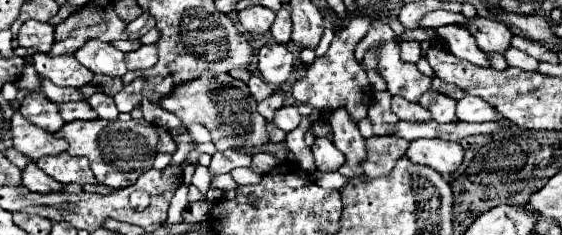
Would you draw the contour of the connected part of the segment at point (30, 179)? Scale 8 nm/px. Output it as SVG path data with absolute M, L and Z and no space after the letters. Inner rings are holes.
M30 163L22 171L22 179L24 179L24 185L28 187L28 191L32 191L32 193L60 193L60 191L64 191L62 185L58 181L54 181L52 177L48 177L44 171L40 171L36 167L36 163Z

